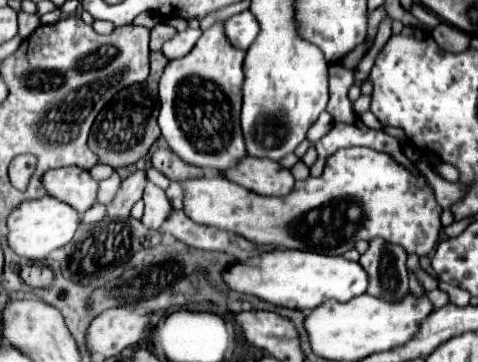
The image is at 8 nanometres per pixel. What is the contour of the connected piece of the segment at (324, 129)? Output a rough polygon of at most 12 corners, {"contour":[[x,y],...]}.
{"contour":[[323,111],[307,132],[316,143],[332,127],[332,117]]}

